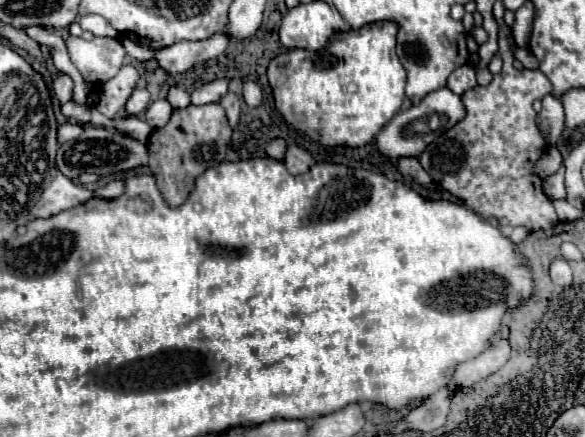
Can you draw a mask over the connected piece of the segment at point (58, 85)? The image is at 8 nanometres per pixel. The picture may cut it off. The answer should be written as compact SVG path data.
M59 74L53 80L53 92L61 104L69 102L73 98L73 80L67 74Z

